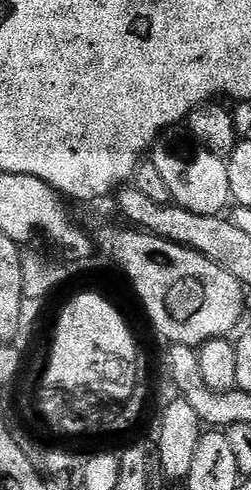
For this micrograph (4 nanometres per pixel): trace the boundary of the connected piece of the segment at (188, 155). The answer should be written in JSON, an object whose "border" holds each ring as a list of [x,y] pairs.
{"border":[[[160,139],[151,146],[149,159],[157,167],[165,187],[169,187],[169,195],[174,204],[197,215],[218,217],[224,212],[226,205],[232,204],[227,162],[203,146],[187,141]]]}

